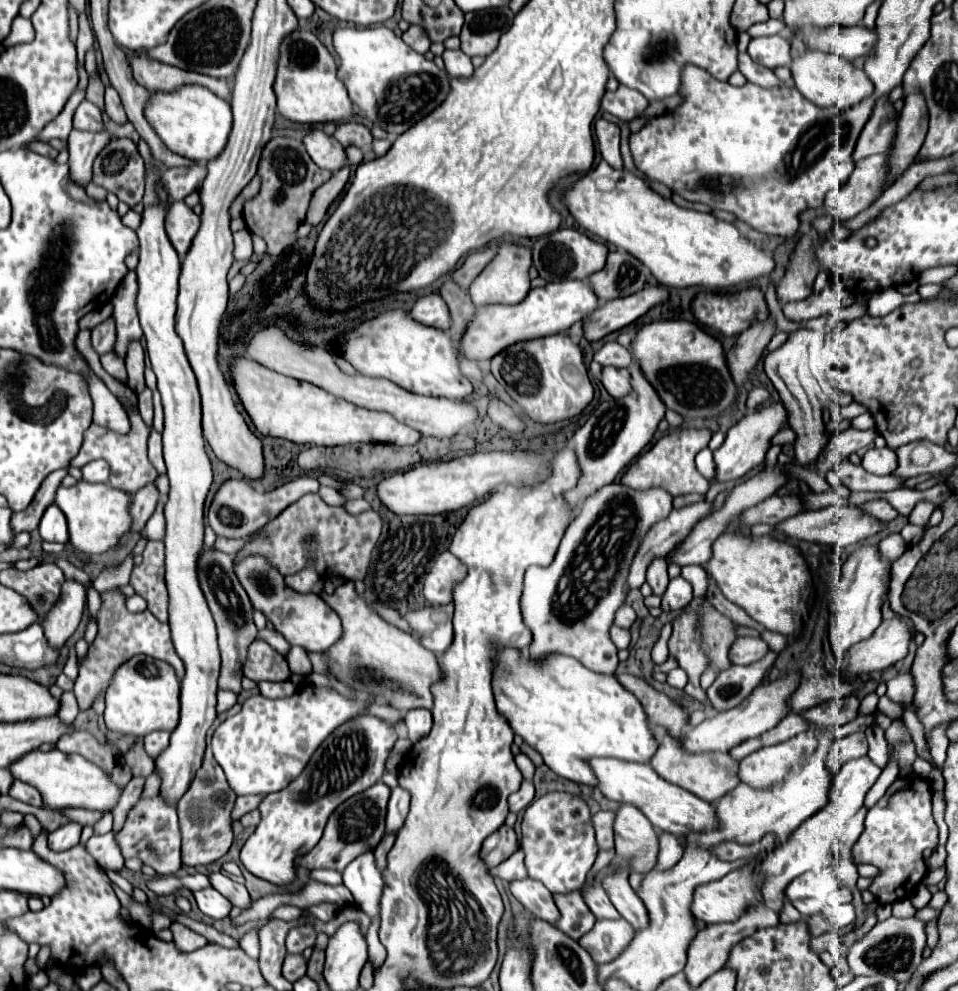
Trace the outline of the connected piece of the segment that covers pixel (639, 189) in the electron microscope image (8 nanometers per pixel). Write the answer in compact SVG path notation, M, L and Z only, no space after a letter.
M604 160L586 176L582 176L572 186L572 190L566 192L564 200L580 226L636 256L644 266L650 268L652 276L668 288L702 286L712 292L726 292L734 286L746 286L758 278L766 278L776 268L772 254L756 246L752 240L744 238L734 224L718 220L712 214L680 208L672 200L664 200L660 194L656 194L642 178L626 170L616 170Z

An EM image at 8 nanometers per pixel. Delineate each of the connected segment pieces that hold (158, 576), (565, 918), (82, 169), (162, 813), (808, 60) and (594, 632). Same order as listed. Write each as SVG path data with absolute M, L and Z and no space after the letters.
M150 540L144 548L142 564L136 564L130 576L132 588L148 602L148 610L168 622L168 590L164 582L164 542Z
M554 894L554 902L560 910L560 918L554 926L572 940L582 938L594 926L594 914L586 908L582 894Z
M72 132L70 134L70 172L72 178L86 186L92 178L92 162L98 152L110 142L110 132Z
M156 794L152 798L140 798L136 806L128 812L122 830L114 834L126 860L140 858L146 866L152 866L162 876L174 874L182 864L181 836L176 804L168 804L162 794Z
M810 50L794 58L790 68L792 68L792 76L794 76L798 92L820 108L838 108L840 112L844 112L874 94L874 84L868 80L864 70L854 68L852 62L846 62L844 58L834 54Z
M608 484L590 496L582 512L568 524L550 566L530 566L524 576L522 618L532 632L530 660L548 654L574 656L596 674L614 674L618 668L616 646L608 630L614 612L626 598L626 576L638 544L646 530L666 518L672 510L672 496L660 488L638 492L622 484Z

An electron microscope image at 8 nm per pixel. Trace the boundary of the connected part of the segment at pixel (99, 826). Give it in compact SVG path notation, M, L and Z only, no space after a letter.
M106 812L106 814L94 824L94 834L108 834L108 832L112 832L112 822L114 822L112 814Z

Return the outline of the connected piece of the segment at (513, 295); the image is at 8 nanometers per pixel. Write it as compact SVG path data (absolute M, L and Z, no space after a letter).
M502 244L498 248L496 258L478 274L478 278L470 284L468 294L476 308L488 304L518 304L528 294L528 268L532 264L532 252L528 248L520 248L514 244Z

